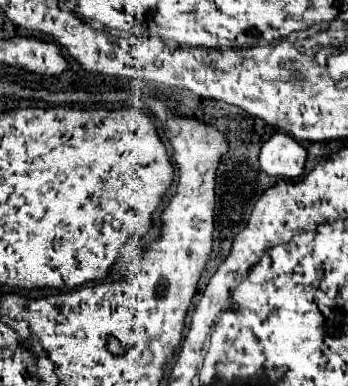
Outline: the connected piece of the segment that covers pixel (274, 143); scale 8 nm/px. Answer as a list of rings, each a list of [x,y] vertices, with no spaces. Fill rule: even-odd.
[[[274,133],[260,151],[260,167],[268,175],[294,179],[304,173],[308,151],[302,143],[286,133]]]

